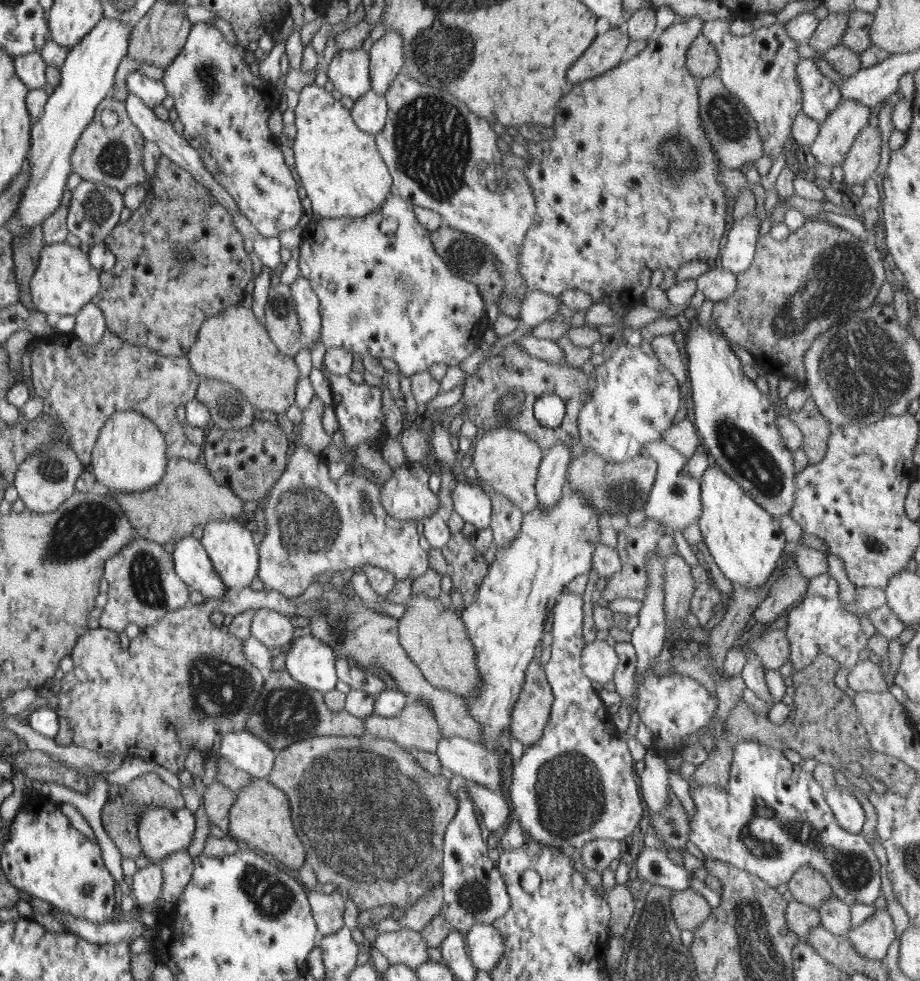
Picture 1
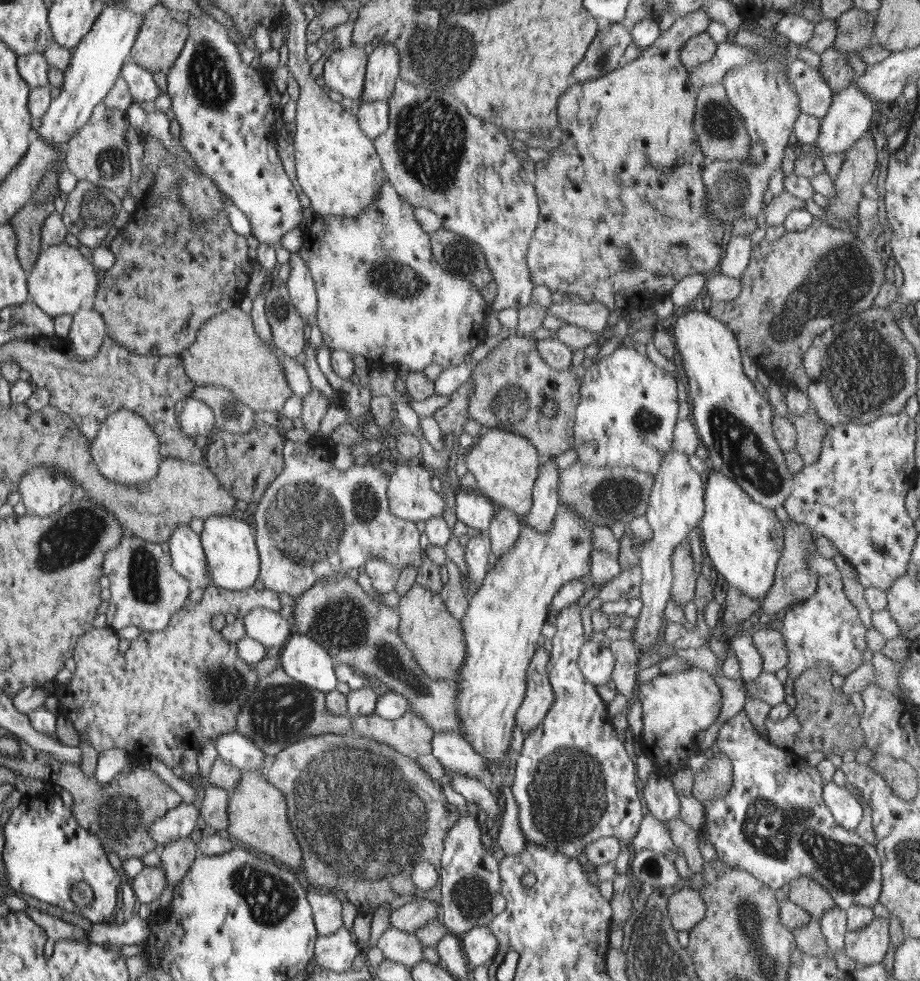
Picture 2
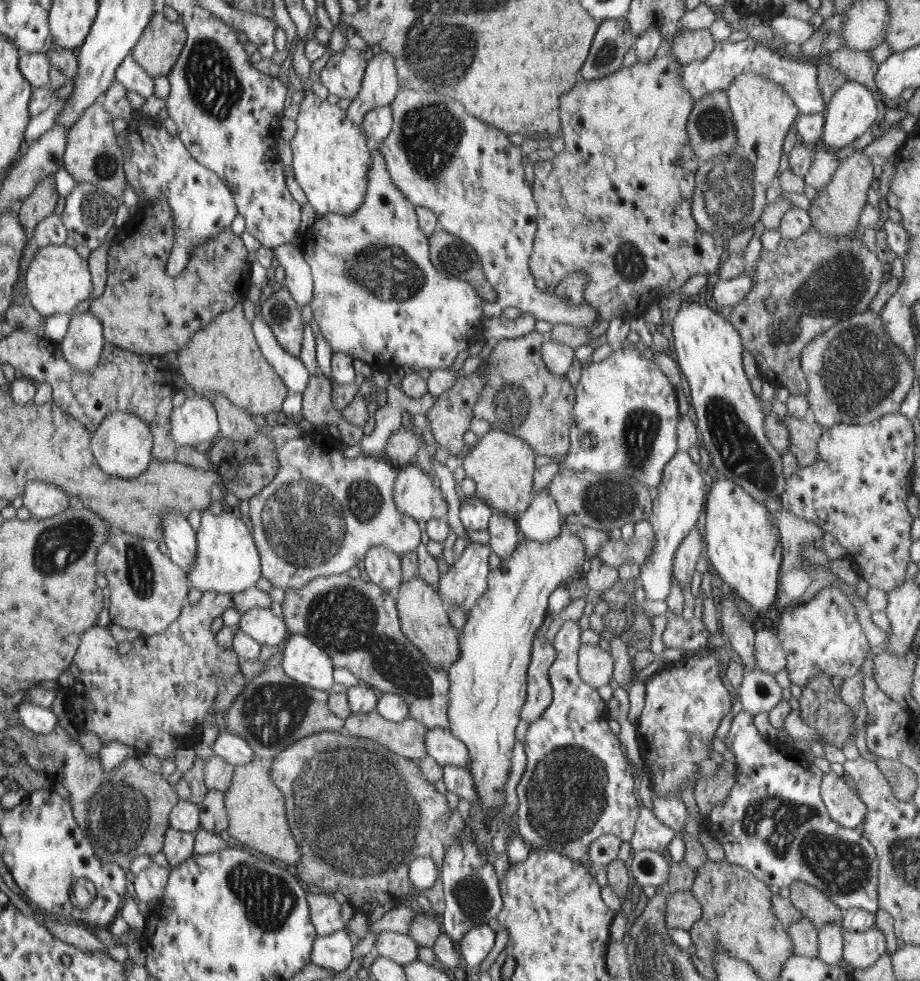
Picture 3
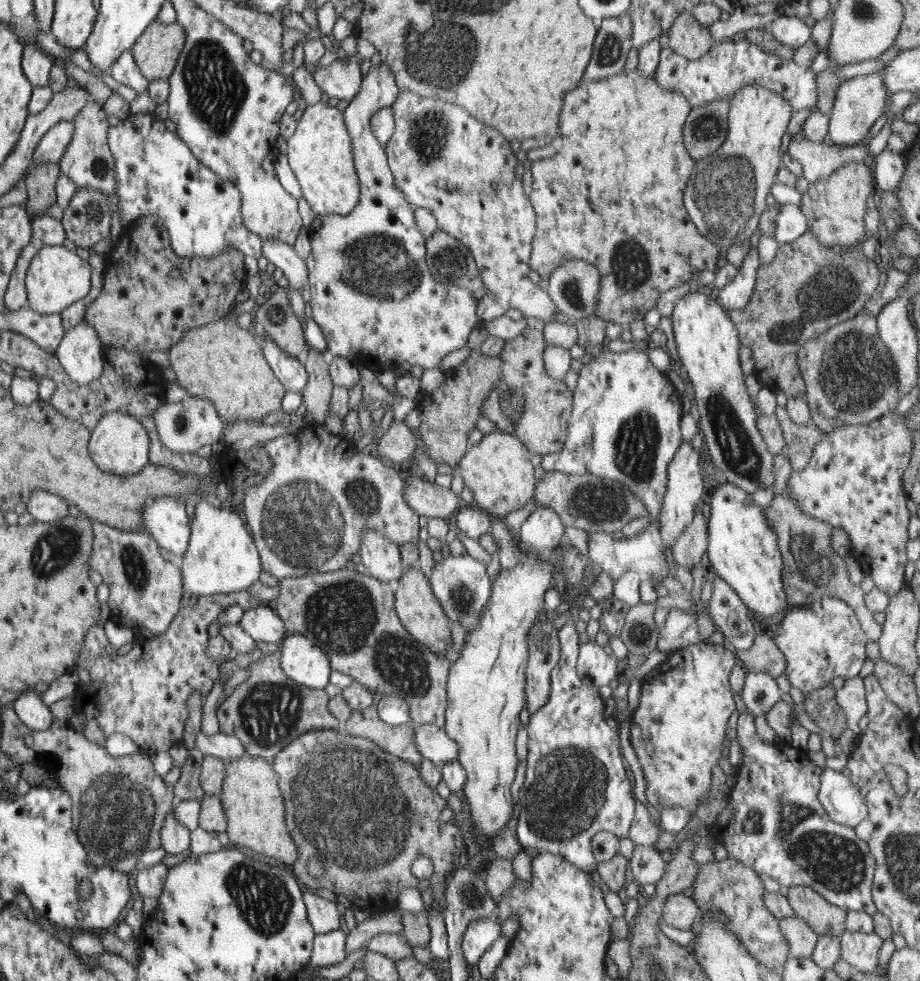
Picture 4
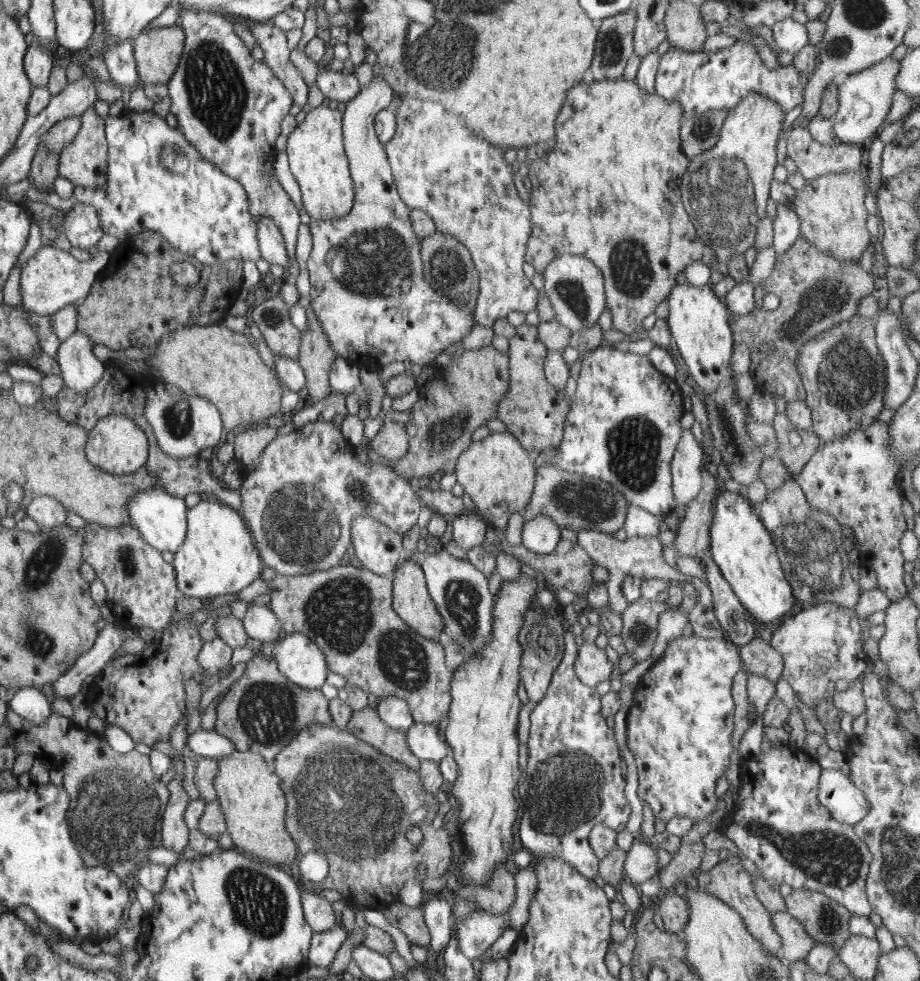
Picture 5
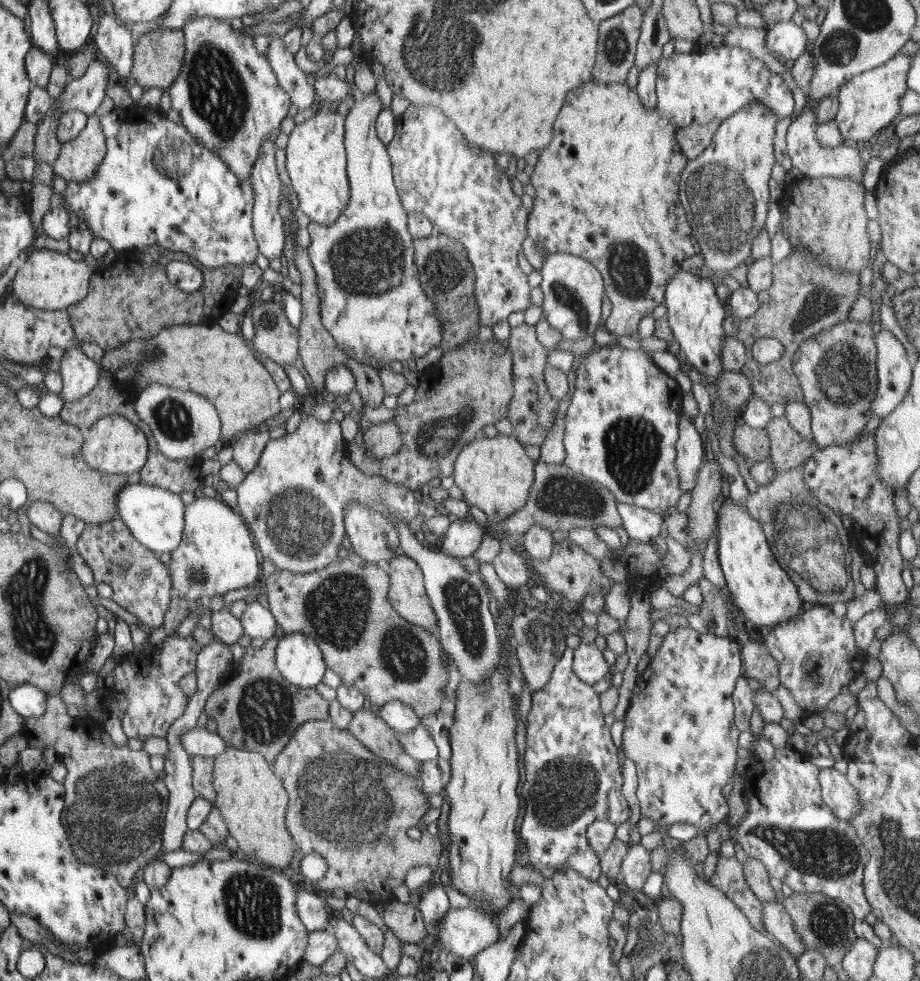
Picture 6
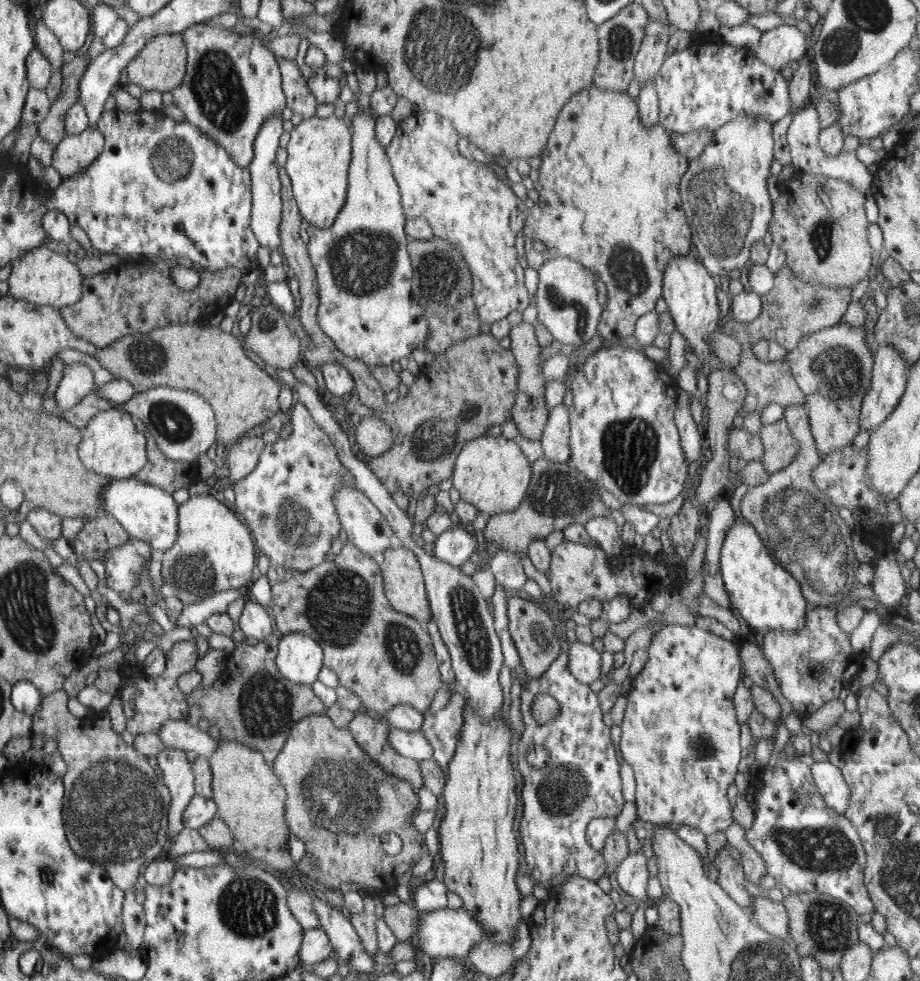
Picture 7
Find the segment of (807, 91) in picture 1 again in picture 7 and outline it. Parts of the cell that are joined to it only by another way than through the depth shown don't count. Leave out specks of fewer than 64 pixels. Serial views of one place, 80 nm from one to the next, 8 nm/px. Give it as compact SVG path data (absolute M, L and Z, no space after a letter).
M694 36L692 47L665 58L654 84L659 98L659 124L670 133L712 133L745 114L767 118L774 125L791 112L789 81L780 71L762 62L738 60L734 45L724 43L720 36Z

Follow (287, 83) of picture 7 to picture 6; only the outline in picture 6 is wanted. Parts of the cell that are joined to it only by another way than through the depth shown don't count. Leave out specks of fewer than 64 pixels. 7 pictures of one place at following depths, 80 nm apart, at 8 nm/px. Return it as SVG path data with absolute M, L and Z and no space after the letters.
M273 36L271 38L266 58L270 59L270 65L277 73L286 94L289 94L290 102L293 102L298 110L309 113L310 106L314 104L315 88L308 83L307 74L296 65L292 52L288 52L284 47L282 39Z

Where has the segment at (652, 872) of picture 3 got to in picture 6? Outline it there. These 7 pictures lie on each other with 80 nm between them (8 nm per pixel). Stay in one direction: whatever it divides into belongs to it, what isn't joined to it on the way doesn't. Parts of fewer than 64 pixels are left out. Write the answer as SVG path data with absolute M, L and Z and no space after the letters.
M635 841L630 845L621 864L622 886L630 892L642 891L651 873L650 851Z

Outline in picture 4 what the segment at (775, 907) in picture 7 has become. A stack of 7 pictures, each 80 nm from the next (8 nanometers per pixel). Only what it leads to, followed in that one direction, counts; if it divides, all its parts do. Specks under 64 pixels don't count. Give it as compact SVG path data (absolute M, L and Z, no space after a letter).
M796 916L779 919L779 925L787 940L790 957L810 957L818 939L810 925Z

